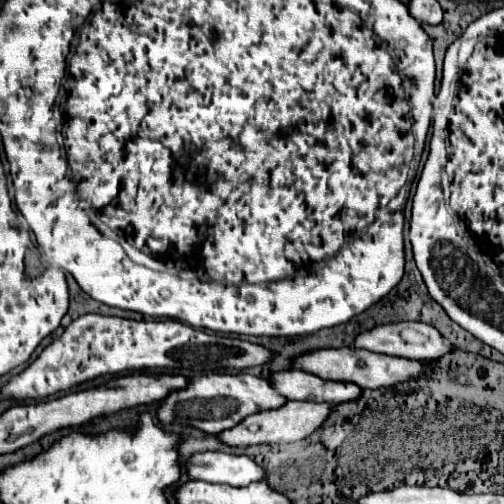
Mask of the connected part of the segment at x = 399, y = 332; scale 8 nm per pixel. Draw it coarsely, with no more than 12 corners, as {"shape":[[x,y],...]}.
{"shape":[[415,321],[377,325],[353,347],[405,359],[443,357],[439,331]]}

